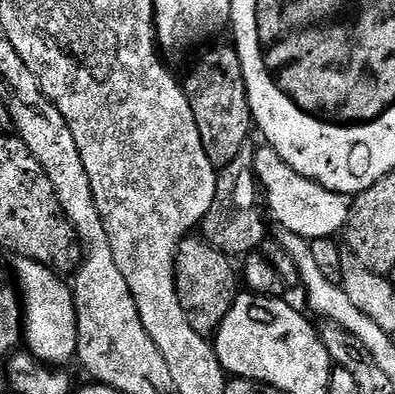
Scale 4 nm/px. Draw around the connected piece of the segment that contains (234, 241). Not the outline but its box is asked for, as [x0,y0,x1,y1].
[200,145,268,257]

